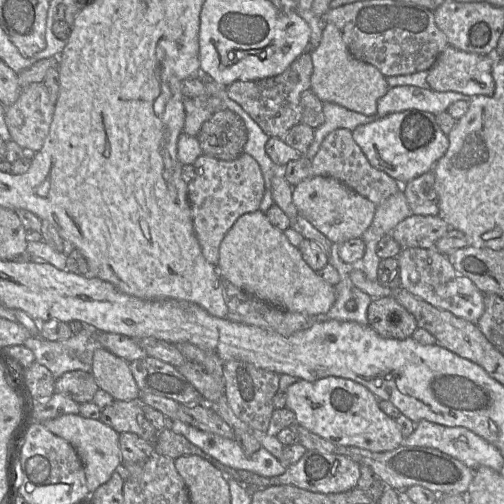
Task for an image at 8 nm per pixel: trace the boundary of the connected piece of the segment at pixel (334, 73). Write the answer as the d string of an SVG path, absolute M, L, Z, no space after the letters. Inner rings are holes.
M325 23L319 45L312 50L313 72L310 90L322 101L332 102L364 115L377 112L377 101L384 96L389 85L386 77L373 65L354 58L333 23Z

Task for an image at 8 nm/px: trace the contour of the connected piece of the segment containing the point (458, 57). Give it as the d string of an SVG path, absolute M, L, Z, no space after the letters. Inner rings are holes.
M448 45L439 55L435 64L428 70L427 83L431 90L437 92L458 92L471 97L477 95L491 96L495 83L491 75L494 57L458 50Z

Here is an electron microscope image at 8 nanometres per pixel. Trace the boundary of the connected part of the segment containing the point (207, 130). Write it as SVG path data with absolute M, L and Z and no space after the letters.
M222 108L206 120L197 135L202 154L232 161L244 153L248 133L243 119Z

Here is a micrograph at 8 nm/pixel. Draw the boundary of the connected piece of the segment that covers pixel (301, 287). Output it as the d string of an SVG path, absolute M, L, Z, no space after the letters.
M259 210L241 215L228 230L220 244L217 269L222 279L228 280L237 288L291 312L322 317L336 299L335 287L305 262L299 248L289 242L283 231L272 225L265 212Z

